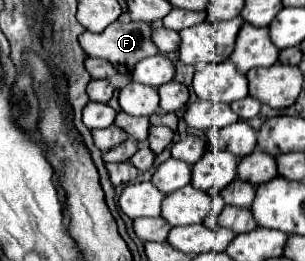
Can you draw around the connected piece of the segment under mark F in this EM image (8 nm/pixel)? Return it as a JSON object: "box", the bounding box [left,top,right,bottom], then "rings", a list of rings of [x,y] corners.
{"box":[79,21,159,73],"rings":[[[115,21],[103,33],[85,31],[79,43],[89,57],[109,59],[119,73],[131,73],[141,59],[159,53],[151,41],[151,33],[153,27],[149,23]]]}

